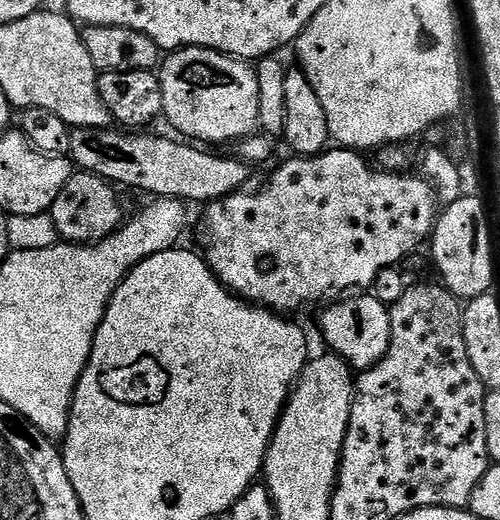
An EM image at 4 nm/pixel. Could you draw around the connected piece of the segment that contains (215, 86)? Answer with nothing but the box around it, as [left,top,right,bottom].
[158,48,259,146]

